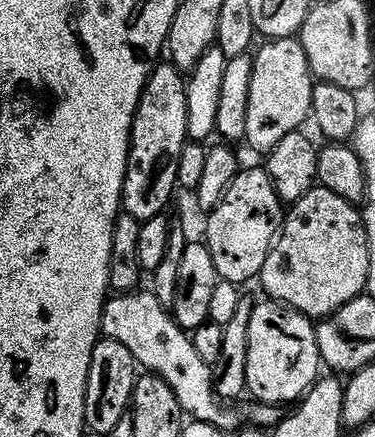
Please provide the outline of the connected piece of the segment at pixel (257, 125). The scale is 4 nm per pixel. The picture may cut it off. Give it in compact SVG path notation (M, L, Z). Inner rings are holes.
M296 37L271 38L262 43L253 54L251 92L247 92L247 128L243 142L265 156L271 148L275 148L275 144L279 144L279 140L283 140L283 136L304 127L313 108L311 92L315 79L307 64L307 52L303 52Z

